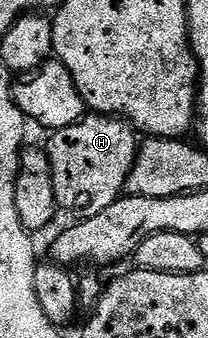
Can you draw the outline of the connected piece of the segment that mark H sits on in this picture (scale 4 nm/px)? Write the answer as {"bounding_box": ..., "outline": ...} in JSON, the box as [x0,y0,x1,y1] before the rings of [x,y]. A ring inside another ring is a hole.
{"bounding_box":[45,115,140,218],"outline":[[[86,115],[68,127],[53,130],[49,137],[50,145],[45,150],[59,210],[71,209],[82,213],[78,215],[83,218],[95,217],[123,196],[140,144],[139,134],[129,121],[109,115]]]}

